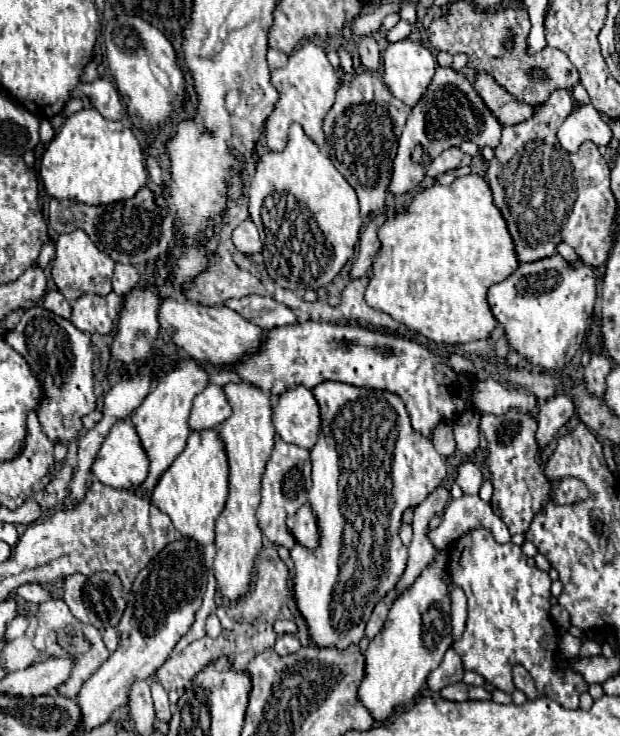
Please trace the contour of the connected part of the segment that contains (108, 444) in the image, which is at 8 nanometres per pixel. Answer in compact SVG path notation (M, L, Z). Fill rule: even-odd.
M118 420L110 428L110 432L104 438L102 448L92 464L92 474L96 476L96 480L100 480L102 484L112 486L112 488L138 488L140 482L144 482L144 478L148 474L148 458L140 446L140 438L130 422Z

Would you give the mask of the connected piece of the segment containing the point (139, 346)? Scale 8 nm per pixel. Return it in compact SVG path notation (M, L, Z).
M134 288L132 292L128 292L124 300L124 310L118 322L118 334L116 334L114 344L110 346L110 354L114 360L132 362L132 360L146 358L146 354L152 350L154 340L158 338L158 306L160 306L160 298L156 296L154 290Z

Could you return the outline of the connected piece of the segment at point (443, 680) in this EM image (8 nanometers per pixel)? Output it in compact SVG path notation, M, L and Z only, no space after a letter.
M450 648L446 654L444 654L444 660L442 664L430 672L426 684L430 690L442 690L444 686L448 684L456 684L462 680L462 674L464 674L464 668L462 668L462 662L460 662L460 656Z

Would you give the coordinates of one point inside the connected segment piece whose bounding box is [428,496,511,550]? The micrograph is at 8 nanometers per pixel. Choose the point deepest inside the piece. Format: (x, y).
(461, 515)

